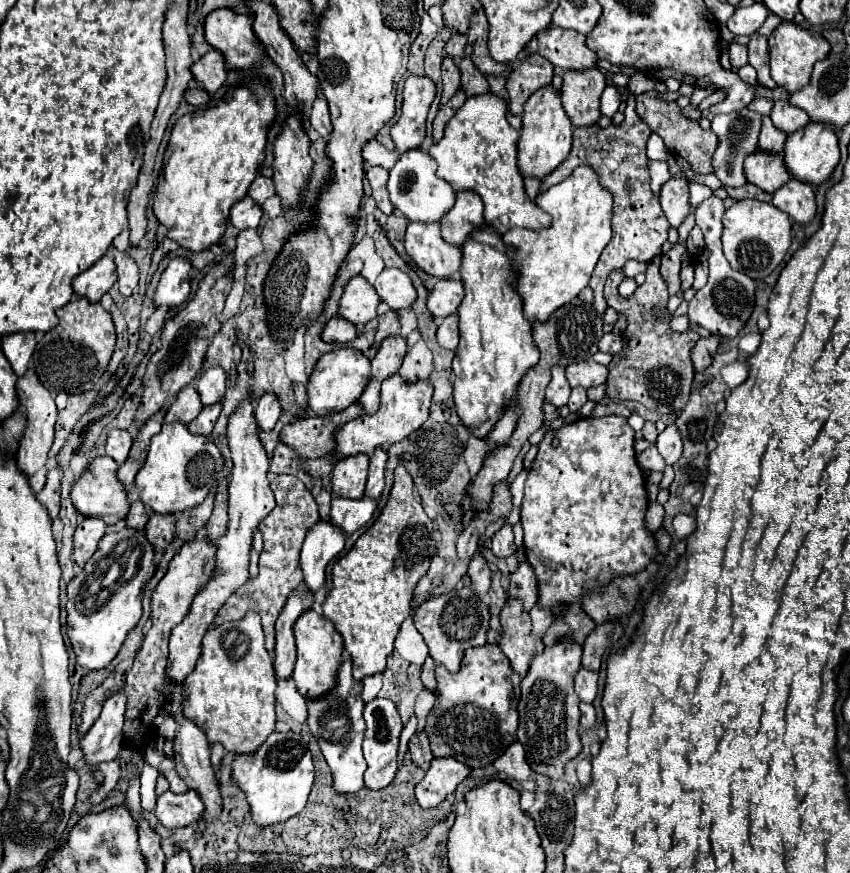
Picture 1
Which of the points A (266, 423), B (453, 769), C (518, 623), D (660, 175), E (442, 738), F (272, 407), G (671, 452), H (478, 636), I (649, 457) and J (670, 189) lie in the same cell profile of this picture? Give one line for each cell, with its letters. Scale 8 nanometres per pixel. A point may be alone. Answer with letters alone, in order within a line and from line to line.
A F
B
C
D
E
G
H
I
J

